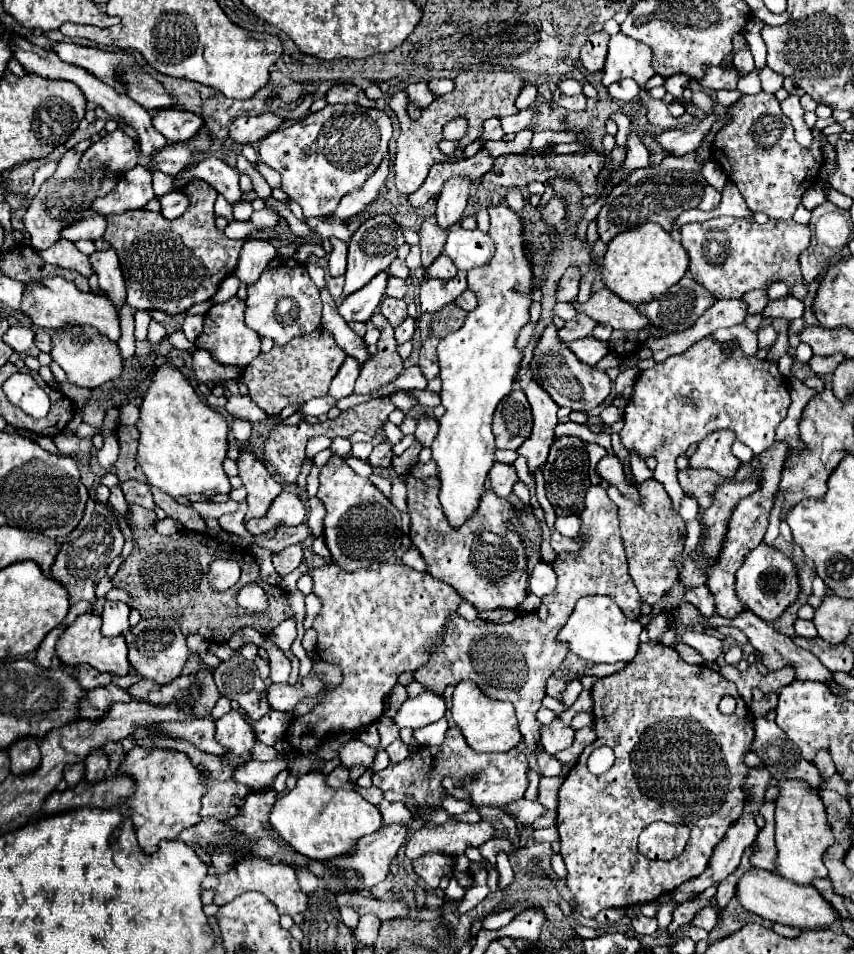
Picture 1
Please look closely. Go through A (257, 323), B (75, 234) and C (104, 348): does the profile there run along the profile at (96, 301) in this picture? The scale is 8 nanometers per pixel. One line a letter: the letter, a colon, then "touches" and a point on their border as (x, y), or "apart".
A: apart
B: apart
C: touches (87, 325)

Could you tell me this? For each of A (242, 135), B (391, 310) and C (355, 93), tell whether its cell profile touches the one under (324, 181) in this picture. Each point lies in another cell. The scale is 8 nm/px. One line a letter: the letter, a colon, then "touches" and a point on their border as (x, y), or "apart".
A: touches (271, 133)
B: apart
C: touches (353, 103)

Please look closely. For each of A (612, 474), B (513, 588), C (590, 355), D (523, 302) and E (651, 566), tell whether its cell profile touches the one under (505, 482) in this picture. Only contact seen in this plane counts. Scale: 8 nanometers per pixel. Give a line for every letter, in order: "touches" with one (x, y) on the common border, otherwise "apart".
A: apart
B: touches (496, 493)
C: apart
D: touches (487, 473)
E: apart

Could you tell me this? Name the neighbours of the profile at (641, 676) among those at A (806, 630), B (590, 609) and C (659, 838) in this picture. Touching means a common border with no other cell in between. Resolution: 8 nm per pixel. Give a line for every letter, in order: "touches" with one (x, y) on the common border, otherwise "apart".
A: apart
B: touches (635, 654)
C: touches (668, 822)

